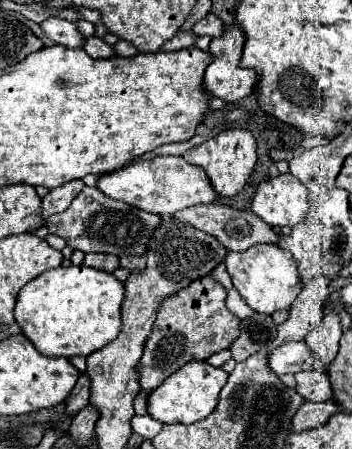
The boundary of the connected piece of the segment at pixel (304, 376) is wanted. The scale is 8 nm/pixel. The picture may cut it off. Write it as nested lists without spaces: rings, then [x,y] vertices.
[[[300,371],[296,377],[296,391],[308,401],[326,401],[332,395],[328,375],[322,371]]]

